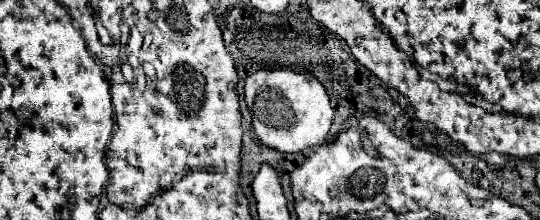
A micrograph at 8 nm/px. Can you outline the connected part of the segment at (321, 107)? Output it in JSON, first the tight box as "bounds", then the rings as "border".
{"bounds":[246,70,332,152],"border":[[[258,70],[246,78],[246,106],[252,112],[252,126],[262,144],[276,148],[280,152],[302,152],[312,146],[326,142],[328,130],[332,126],[332,106],[326,88],[312,74],[300,74],[294,70]]]}

